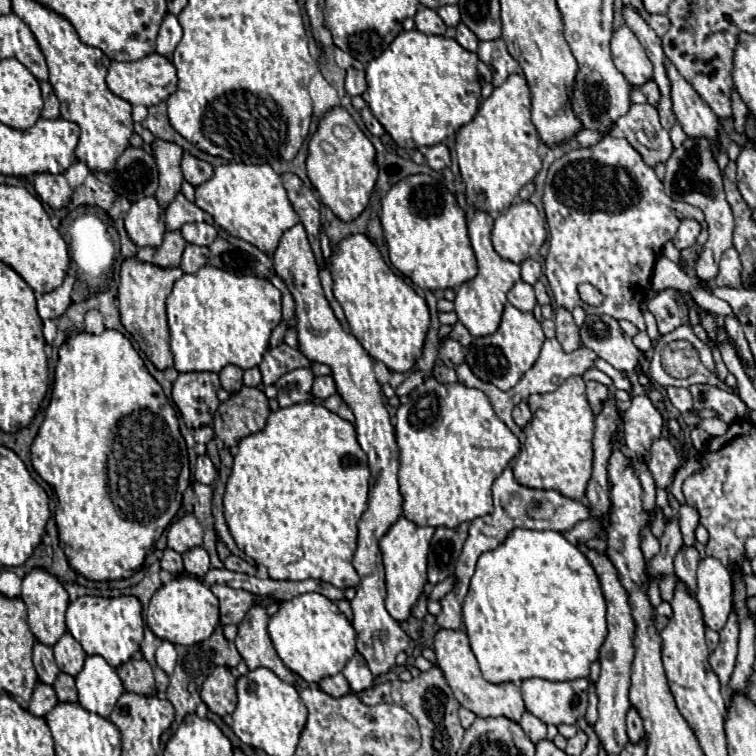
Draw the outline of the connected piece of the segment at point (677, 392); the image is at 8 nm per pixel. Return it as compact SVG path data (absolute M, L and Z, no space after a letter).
M668 388L668 398L680 412L692 410L692 394L688 388Z

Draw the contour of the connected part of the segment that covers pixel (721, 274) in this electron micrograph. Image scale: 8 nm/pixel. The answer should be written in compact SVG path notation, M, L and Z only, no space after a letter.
M728 248L722 258L720 258L720 264L718 264L718 274L716 274L716 280L708 280L706 286L708 290L714 290L714 288L740 288L742 286L742 262L740 262L740 256L736 252L736 248Z

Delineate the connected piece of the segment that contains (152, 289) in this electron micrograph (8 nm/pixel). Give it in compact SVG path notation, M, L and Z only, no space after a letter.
M136 258L126 260L120 270L120 286L118 286L118 310L122 326L136 340L140 350L148 356L148 360L158 370L168 370L174 366L170 354L170 332L166 324L166 296L172 292L174 282L184 272L180 268L164 270L152 264L142 264Z

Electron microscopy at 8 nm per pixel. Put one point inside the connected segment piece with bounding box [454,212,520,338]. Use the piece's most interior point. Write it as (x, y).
(479, 303)

